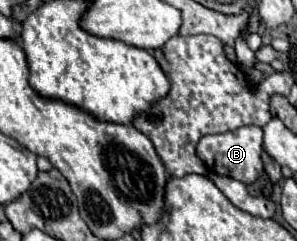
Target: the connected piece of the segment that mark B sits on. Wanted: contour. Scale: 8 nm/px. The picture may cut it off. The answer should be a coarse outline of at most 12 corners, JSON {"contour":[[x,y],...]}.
{"contour":[[262,129],[204,135],[196,155],[216,173],[252,185],[262,167]]}

